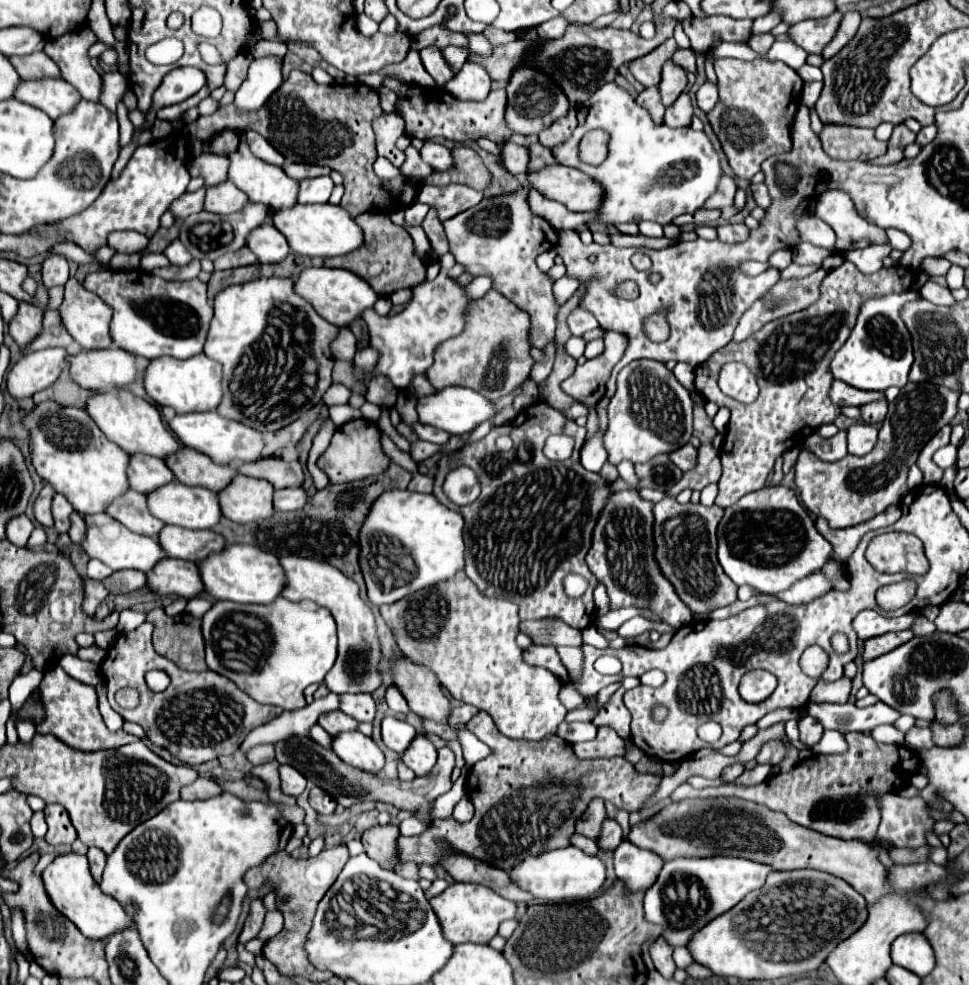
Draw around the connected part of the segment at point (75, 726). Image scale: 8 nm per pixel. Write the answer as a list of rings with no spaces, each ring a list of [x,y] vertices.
[[[59,665],[45,671],[45,679],[39,685],[41,701],[45,707],[45,719],[37,725],[41,733],[53,733],[63,743],[81,751],[97,751],[97,749],[115,749],[127,743],[133,743],[135,737],[125,731],[109,731],[103,723],[103,717],[97,707],[97,691],[91,685],[79,683],[71,679]]]

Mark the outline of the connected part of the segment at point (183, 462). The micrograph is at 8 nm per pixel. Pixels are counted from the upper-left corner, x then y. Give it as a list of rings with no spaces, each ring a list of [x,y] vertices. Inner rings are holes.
[[[179,447],[175,455],[167,455],[165,463],[171,467],[177,481],[185,485],[199,485],[215,493],[225,489],[235,475],[229,465],[217,465],[207,455],[187,447]]]

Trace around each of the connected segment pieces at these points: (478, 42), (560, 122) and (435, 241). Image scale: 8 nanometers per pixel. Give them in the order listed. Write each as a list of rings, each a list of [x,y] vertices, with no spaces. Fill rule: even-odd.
[[[465,35],[465,37],[469,39],[469,49],[475,51],[475,53],[479,51],[481,55],[485,55],[489,51],[489,47],[491,47],[489,41],[483,35]]]
[[[571,109],[563,119],[557,119],[551,127],[547,127],[547,131],[541,131],[539,141],[551,149],[559,145],[561,141],[565,141],[567,137],[571,137],[575,127],[577,127],[577,119],[575,119],[575,111]]]
[[[431,211],[431,215],[423,219],[421,227],[425,229],[425,233],[429,237],[429,243],[431,243],[433,253],[439,255],[439,257],[445,255],[449,251],[449,243],[447,243],[447,237],[445,237],[445,231],[443,231],[443,225],[441,225],[439,217],[433,215],[433,211]]]

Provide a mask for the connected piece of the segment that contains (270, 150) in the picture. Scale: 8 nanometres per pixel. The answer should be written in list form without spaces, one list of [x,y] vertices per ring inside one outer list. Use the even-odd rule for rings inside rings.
[[[247,131],[247,141],[249,141],[249,147],[251,147],[251,151],[259,157],[259,159],[263,159],[263,161],[267,161],[267,163],[271,163],[271,165],[283,165],[283,155],[279,155],[279,151],[275,149],[275,147],[271,147],[269,143],[267,143],[267,139],[263,139],[257,131]]]

